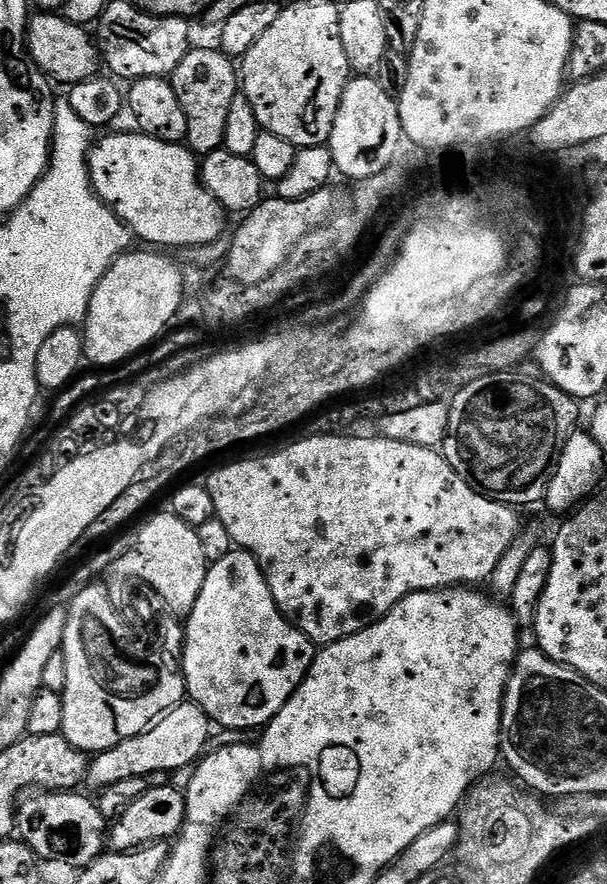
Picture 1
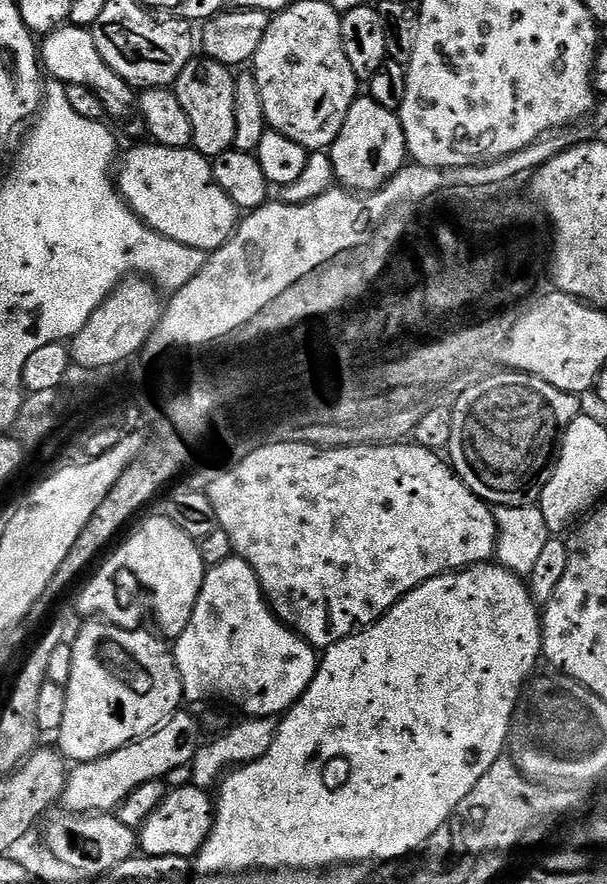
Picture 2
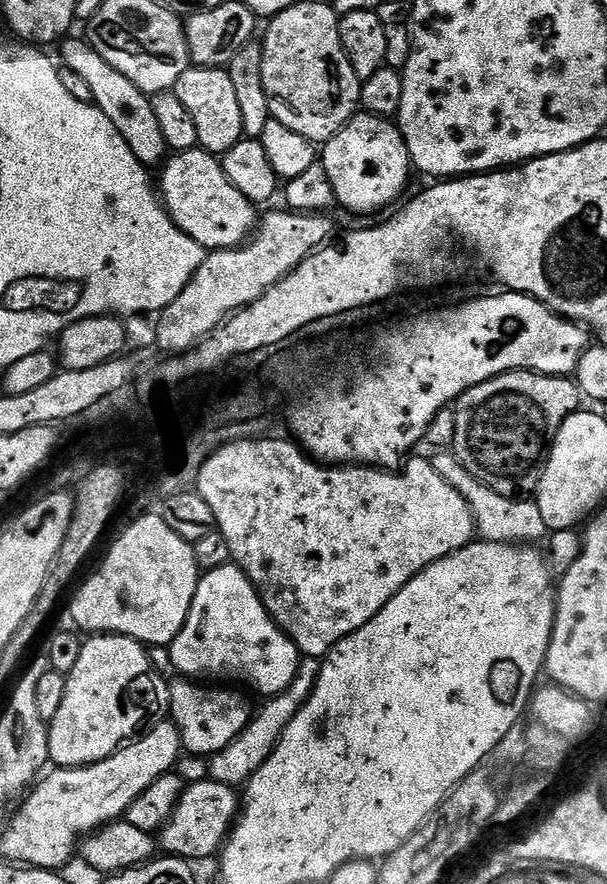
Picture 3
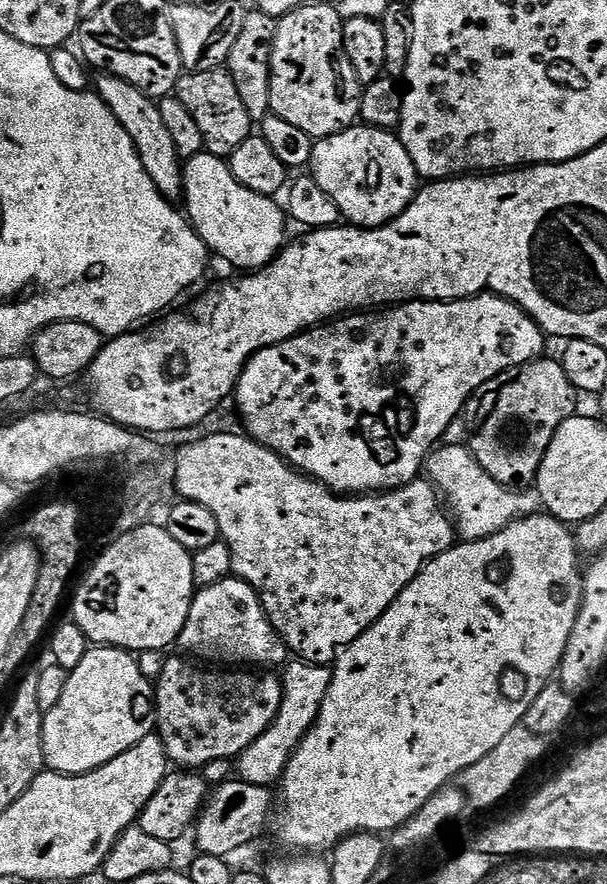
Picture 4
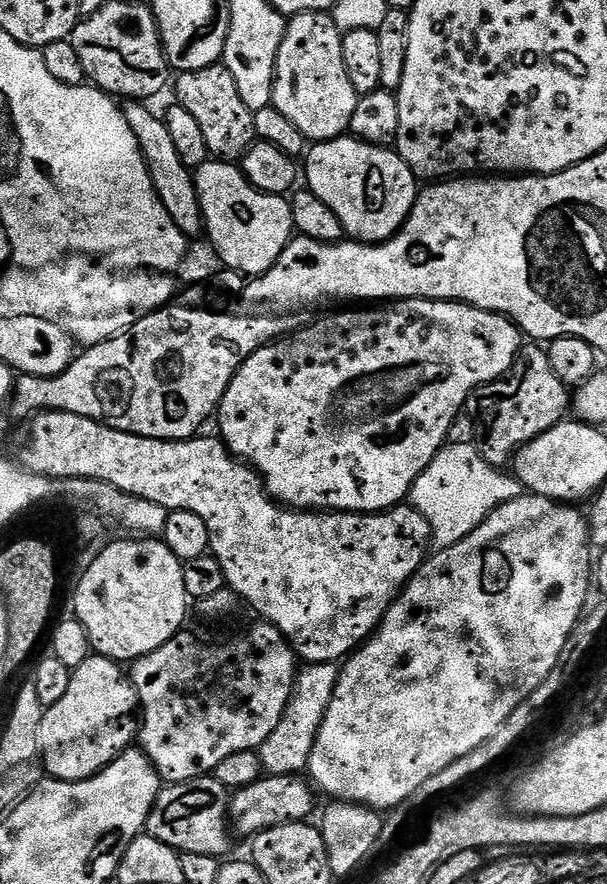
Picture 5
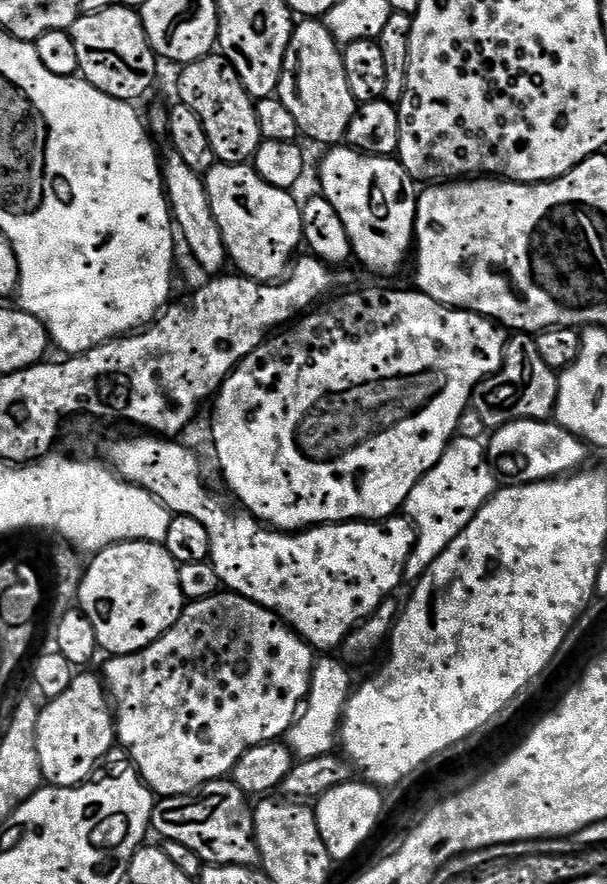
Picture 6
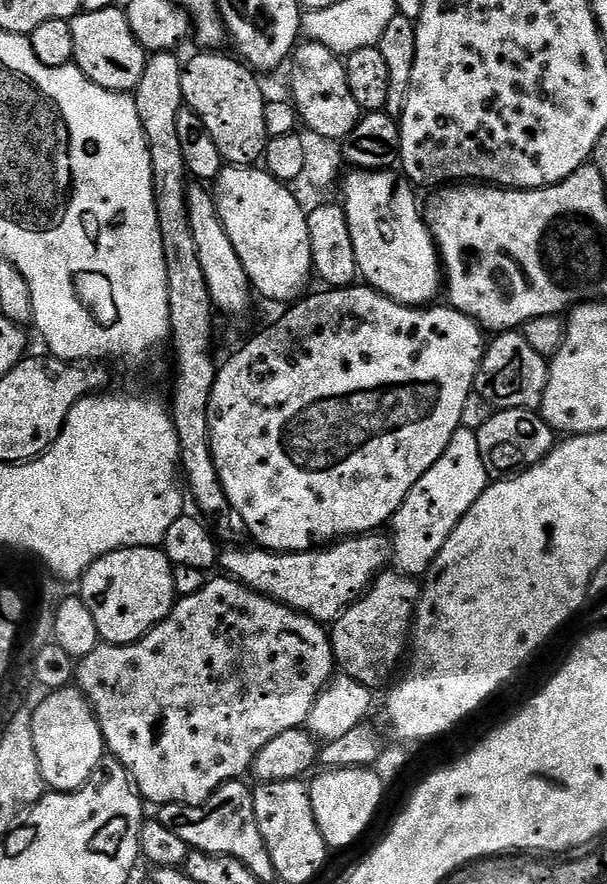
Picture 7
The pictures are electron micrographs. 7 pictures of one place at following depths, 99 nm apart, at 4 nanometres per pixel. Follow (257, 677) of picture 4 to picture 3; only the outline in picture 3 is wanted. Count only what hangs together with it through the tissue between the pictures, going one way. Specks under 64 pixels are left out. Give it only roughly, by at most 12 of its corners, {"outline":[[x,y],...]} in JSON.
{"outline":[[176,678],[170,720],[183,751],[226,750],[254,712],[224,686]]}

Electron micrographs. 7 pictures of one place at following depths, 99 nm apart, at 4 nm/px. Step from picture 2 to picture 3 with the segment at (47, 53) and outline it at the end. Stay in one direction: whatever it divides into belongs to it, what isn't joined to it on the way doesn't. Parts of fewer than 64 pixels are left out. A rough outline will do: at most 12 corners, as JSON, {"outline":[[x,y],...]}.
{"outline":[[65,39],[63,67],[140,164],[170,149],[149,93],[114,70],[87,39]]}

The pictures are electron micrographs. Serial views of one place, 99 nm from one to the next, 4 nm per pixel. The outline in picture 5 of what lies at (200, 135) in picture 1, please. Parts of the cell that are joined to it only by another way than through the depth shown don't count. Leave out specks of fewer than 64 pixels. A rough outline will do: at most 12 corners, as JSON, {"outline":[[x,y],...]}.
{"outline":[[223,63],[175,77],[209,157],[243,161],[252,112]]}

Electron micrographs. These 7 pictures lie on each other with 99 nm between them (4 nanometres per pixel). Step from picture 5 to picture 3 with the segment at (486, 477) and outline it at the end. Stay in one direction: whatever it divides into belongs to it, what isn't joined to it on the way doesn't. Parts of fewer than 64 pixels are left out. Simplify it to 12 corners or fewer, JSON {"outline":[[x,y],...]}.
{"outline":[[451,451],[434,470],[476,519],[481,541],[524,546],[550,530],[535,499],[511,500],[478,482]]}

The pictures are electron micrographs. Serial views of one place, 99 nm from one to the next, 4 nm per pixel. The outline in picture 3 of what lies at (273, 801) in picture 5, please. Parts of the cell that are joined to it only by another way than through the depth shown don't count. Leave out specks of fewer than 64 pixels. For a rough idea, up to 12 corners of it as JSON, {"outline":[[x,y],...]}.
{"outline":[[187,785],[159,847],[189,862],[215,857],[241,811],[237,789]]}

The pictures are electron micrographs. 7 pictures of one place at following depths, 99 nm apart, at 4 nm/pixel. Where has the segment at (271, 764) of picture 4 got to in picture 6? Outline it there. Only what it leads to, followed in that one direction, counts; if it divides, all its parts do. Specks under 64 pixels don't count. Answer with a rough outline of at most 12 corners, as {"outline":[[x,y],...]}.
{"outline":[[313,663],[307,701],[288,727],[297,761],[337,751],[354,691],[347,666]]}

